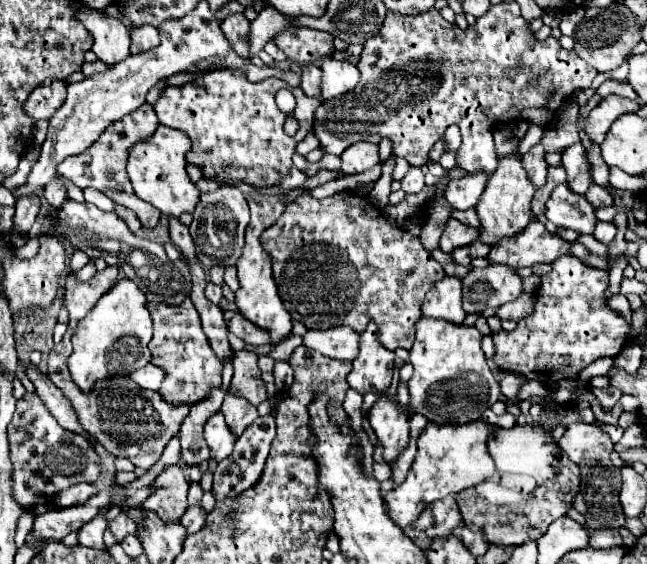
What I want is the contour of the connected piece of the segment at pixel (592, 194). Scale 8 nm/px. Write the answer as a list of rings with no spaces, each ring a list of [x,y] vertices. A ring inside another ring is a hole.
[[[595,184],[589,186],[585,198],[587,198],[587,200],[591,202],[591,206],[595,206],[595,208],[607,208],[607,206],[613,206],[613,196],[611,196],[605,188],[595,186]]]

